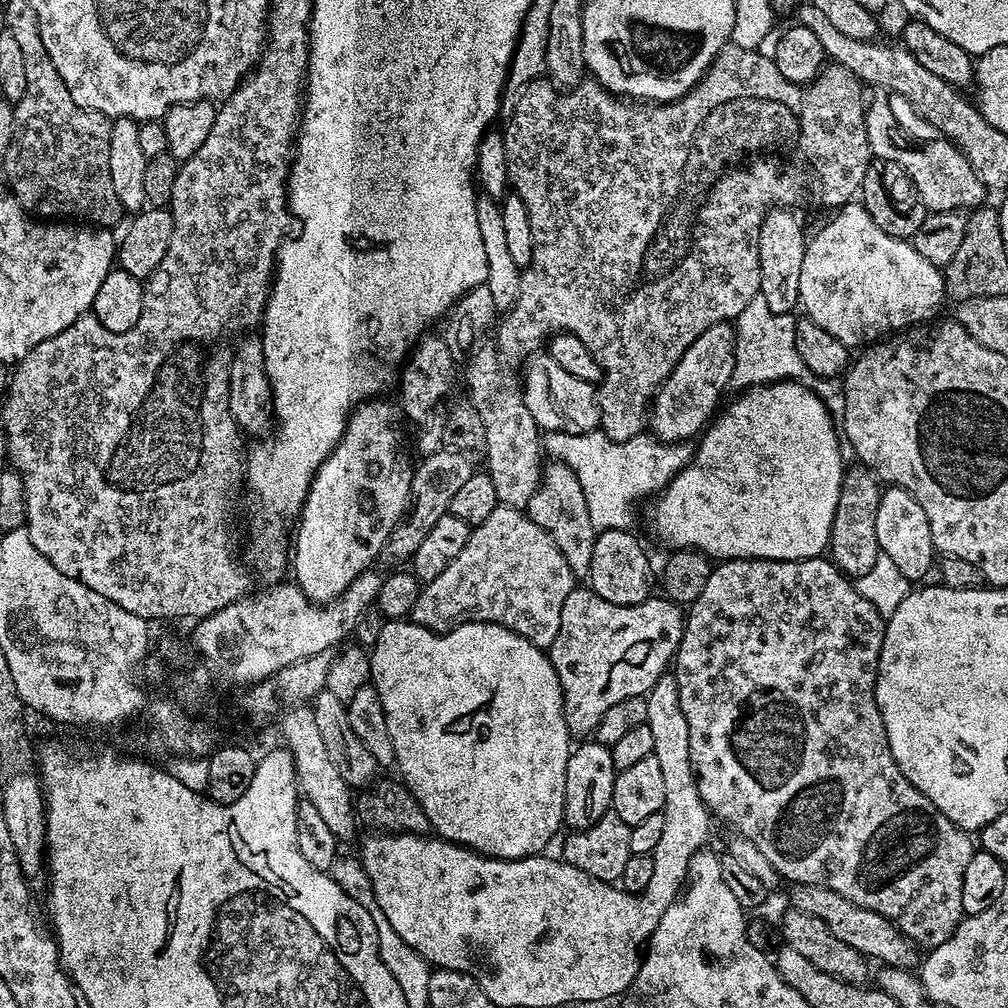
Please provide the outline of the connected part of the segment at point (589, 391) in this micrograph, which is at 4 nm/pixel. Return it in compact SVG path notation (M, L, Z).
M546 354L528 357L523 368L522 391L526 410L530 410L537 428L544 432L565 432L566 434L597 431L600 411L598 396L592 384L575 378L574 374L567 373L554 358Z

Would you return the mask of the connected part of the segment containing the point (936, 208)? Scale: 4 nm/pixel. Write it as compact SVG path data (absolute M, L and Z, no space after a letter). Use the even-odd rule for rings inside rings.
M876 94L869 99L864 113L866 134L877 161L889 160L897 164L908 175L910 183L916 187L919 203L933 212L955 212L981 207L985 203L984 183L974 174L967 158L956 149L955 144L943 138L928 140L925 144L900 144L900 128L896 125L896 112L888 105L889 97Z

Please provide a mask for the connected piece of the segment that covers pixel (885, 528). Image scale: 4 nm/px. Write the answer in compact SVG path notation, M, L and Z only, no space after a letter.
M888 486L881 491L878 514L874 518L874 530L878 534L878 546L881 553L884 553L894 562L894 565L898 566L899 573L909 582L920 582L916 580L922 579L931 568L933 571L934 560L932 564L932 556L937 555L937 550L930 534L930 522L926 522L926 513L923 512L922 506L918 506L916 499L904 488Z

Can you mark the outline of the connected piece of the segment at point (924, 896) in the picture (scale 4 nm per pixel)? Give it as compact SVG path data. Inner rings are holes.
M815 556L809 560L725 560L717 563L712 571L716 573L716 592L720 592L720 596L716 596L716 604L740 604L740 616L736 616L736 608L716 608L716 636L720 636L720 640L716 640L716 644L692 644L692 668L684 668L684 672L680 672L679 676L675 677L678 682L678 698L682 706L682 714L686 714L686 726L690 734L692 771L696 774L696 785L709 813L715 819L717 816L718 819L725 820L730 827L736 828L732 830L746 837L750 842L754 842L754 846L758 846L758 850L762 850L762 855L766 857L766 862L770 862L770 866L774 866L774 870L780 873L785 881L788 880L792 884L826 886L830 890L842 894L842 898L850 898L850 902L882 914L892 921L902 934L909 936L913 944L917 946L925 944L925 949L928 950L942 946L942 942L946 942L950 938L950 934L954 934L954 930L959 926L964 916L964 911L962 910L962 878L966 874L966 866L970 863L970 858L974 851L974 840L964 829L958 828L954 822L950 822L950 818L946 818L946 814L942 814L933 806L930 798L923 796L906 779L900 767L896 765L896 759L892 757L890 742L886 738L886 726L882 722L882 714L876 705L876 671L878 670L880 651L884 641L885 617L880 616L878 610L874 610L874 606L870 602L866 602L866 598L862 598L862 594L857 591L853 581L845 576L832 563L831 559L824 556ZM728 588L756 588L756 612L752 612L752 616L756 616L756 640L752 640L752 644L748 644L748 648L744 648L744 636L740 636L740 640L736 640L736 656L728 656L728 628L732 628L732 632L736 632L736 628L740 628L740 620L744 620L744 604L752 604L752 596L744 596L744 592L728 592Z

